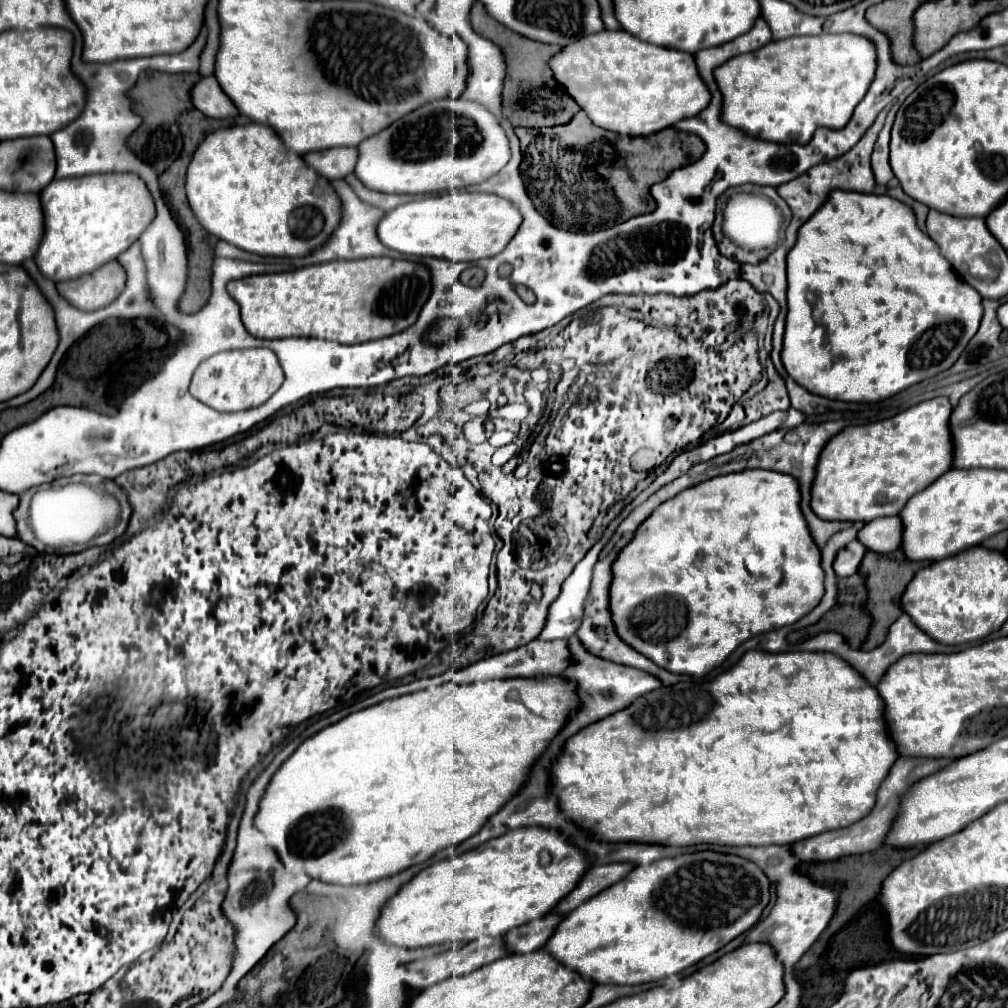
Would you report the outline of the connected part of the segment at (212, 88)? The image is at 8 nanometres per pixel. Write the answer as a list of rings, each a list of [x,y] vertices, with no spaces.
[[[203,78],[191,92],[193,104],[197,110],[201,110],[209,118],[229,118],[237,116],[239,110],[235,104],[227,98],[227,94],[221,90],[217,78]]]

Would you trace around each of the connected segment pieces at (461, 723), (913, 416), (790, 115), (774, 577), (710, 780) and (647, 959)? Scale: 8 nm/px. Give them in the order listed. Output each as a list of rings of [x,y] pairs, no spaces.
[[[561,676],[501,678],[501,680],[487,680],[487,682],[475,682],[475,684],[463,684],[463,686],[455,682],[445,682],[441,686],[431,686],[413,694],[383,700],[375,706],[349,714],[337,724],[331,724],[321,732],[317,732],[315,736],[311,736],[309,740],[305,740],[271,778],[267,792],[261,800],[259,814],[255,816],[255,826],[291,870],[303,872],[313,880],[351,886],[351,884],[369,884],[369,882],[399,874],[409,866],[429,860],[435,852],[447,846],[457,846],[463,840],[475,836],[485,826],[485,822],[493,814],[497,814],[497,810],[501,810],[501,806],[505,806],[523,788],[537,758],[547,750],[551,740],[563,730],[563,726],[571,720],[571,716],[579,708],[581,708],[581,700],[577,696],[577,682]]]
[[[933,398],[911,406],[909,410],[867,426],[849,426],[837,438],[829,440],[821,462],[817,464],[817,478],[813,482],[813,512],[823,520],[861,520],[871,522],[881,516],[897,516],[911,496],[925,490],[933,480],[953,466],[953,438],[949,428],[951,404],[947,398]]]
[[[849,32],[769,42],[715,70],[723,94],[723,122],[761,140],[807,144],[817,128],[845,128],[855,106],[867,94],[875,68],[875,44]]]
[[[743,470],[743,472],[733,472],[725,476],[715,476],[713,480],[705,480],[693,488],[683,490],[675,498],[663,502],[635,532],[633,540],[629,546],[621,550],[613,564],[613,582],[609,588],[609,598],[611,598],[611,614],[613,614],[613,624],[617,626],[617,634],[621,640],[629,642],[635,650],[657,662],[669,672],[675,674],[689,674],[689,676],[705,676],[713,668],[717,668],[739,644],[745,640],[769,632],[781,626],[795,624],[801,620],[805,614],[809,614],[823,598],[825,594],[825,572],[821,568],[821,550],[815,544],[809,526],[805,522],[805,516],[801,512],[801,492],[799,492],[799,482],[797,478],[781,472],[769,472],[769,470]]]
[[[751,650],[747,652],[731,670],[727,670],[725,674],[713,678],[711,682],[699,682],[699,680],[687,680],[687,682],[677,682],[673,686],[663,686],[659,690],[653,690],[649,694],[645,694],[643,698],[639,698],[637,702],[633,702],[633,706],[603,718],[603,722],[595,722],[593,726],[587,726],[585,730],[581,730],[579,734],[575,734],[571,740],[567,740],[565,744],[565,752],[561,754],[561,758],[553,764],[553,784],[551,784],[551,792],[553,796],[559,800],[559,808],[579,826],[587,828],[589,832],[593,832],[599,840],[605,842],[661,842],[667,846],[687,846],[687,844],[721,844],[721,846],[767,846],[767,844],[793,844],[801,838],[809,838],[813,834],[821,834],[821,832],[829,832],[829,830],[837,830],[837,828],[845,828],[851,826],[853,822],[865,818],[873,806],[875,806],[875,798],[877,798],[877,788],[881,786],[881,782],[885,780],[885,776],[889,774],[893,762],[899,758],[899,752],[895,748],[895,742],[889,736],[889,728],[887,728],[887,720],[883,716],[883,708],[885,702],[881,698],[881,694],[877,692],[877,688],[873,684],[869,684],[857,670],[853,670],[853,666],[849,666],[847,662],[841,660],[841,656],[833,654],[833,652],[779,652],[779,654],[771,654],[771,652],[759,652],[759,650]]]
[[[699,850],[675,858],[661,858],[637,866],[621,882],[609,886],[567,914],[547,942],[547,950],[571,970],[589,976],[597,984],[645,984],[677,974],[705,956],[717,952],[733,938],[749,930],[771,900],[769,878],[765,872],[743,856]]]

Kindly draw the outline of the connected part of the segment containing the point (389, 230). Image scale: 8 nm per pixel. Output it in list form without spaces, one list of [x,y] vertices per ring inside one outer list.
[[[447,192],[445,196],[429,196],[423,200],[413,200],[409,204],[397,206],[395,210],[387,212],[377,226],[377,236],[387,248],[403,254],[433,256],[433,258],[445,258],[451,262],[475,262],[475,260],[499,254],[509,244],[509,240],[517,234],[519,226],[521,226],[519,208],[497,194]]]

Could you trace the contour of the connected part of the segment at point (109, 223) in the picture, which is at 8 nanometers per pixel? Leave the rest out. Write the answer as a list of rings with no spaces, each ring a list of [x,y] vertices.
[[[131,172],[53,180],[41,192],[41,204],[45,212],[45,236],[35,260],[53,282],[79,278],[115,260],[155,218],[155,202],[147,184]]]

